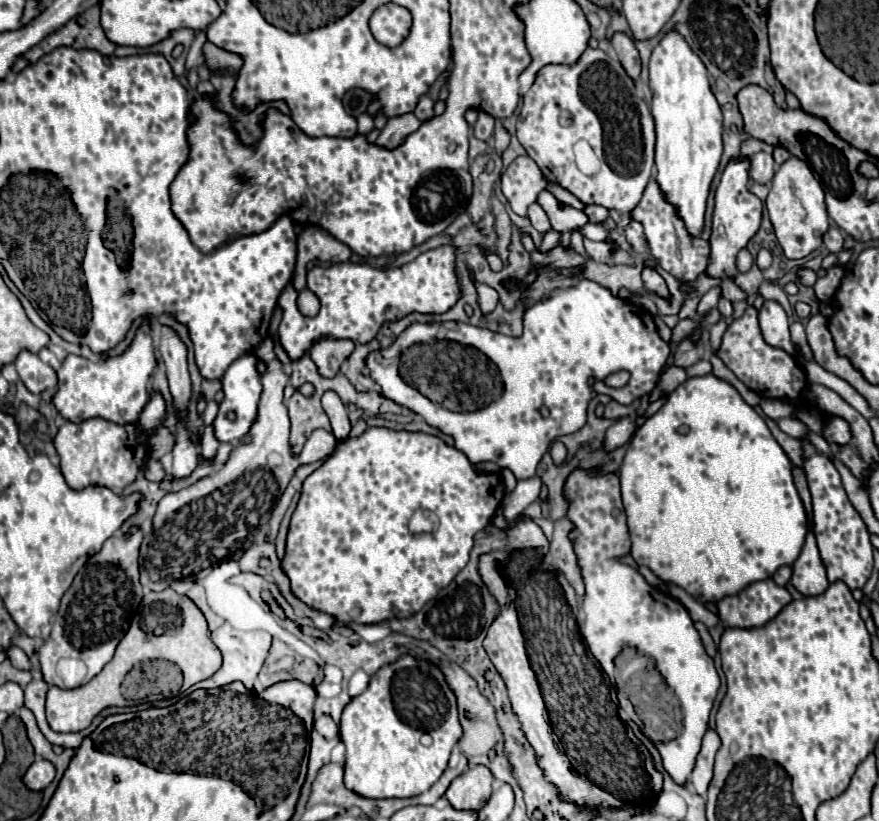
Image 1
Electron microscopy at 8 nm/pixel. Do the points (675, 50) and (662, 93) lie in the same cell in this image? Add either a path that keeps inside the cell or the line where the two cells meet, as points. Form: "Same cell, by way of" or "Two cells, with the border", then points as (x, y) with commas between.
Same cell, by way of (662, 72)

